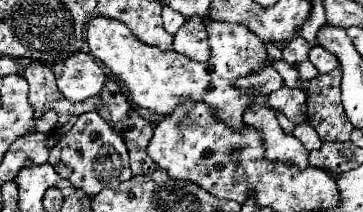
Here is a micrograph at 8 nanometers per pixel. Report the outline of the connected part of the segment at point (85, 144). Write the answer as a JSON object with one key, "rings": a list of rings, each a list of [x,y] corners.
{"rings":[[[96,111],[82,113],[74,127],[68,133],[60,135],[58,143],[50,149],[48,163],[64,179],[68,179],[74,187],[82,189],[88,195],[98,195],[102,189],[116,187],[132,177],[124,139],[116,131],[112,131]]]}

